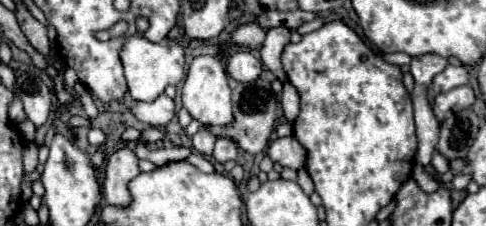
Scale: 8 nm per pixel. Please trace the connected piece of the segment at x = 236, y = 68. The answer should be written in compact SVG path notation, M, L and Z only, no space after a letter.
M237 51L229 59L229 73L235 81L241 81L241 83L255 81L261 75L261 69L263 69L261 61L249 51Z

